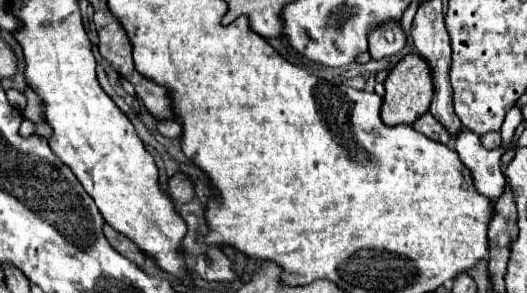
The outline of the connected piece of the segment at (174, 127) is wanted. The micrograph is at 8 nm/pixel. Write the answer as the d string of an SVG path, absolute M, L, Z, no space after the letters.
M158 121L160 135L168 139L180 139L182 137L182 125L178 121Z

